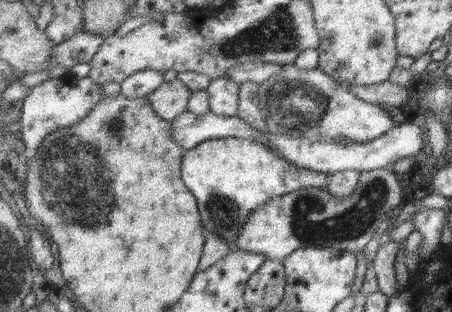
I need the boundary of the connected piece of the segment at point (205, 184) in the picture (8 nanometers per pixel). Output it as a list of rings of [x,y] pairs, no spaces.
[[[236,137],[212,139],[198,144],[185,153],[182,169],[184,184],[188,184],[187,187],[200,200],[200,214],[202,214],[202,220],[204,220],[204,228],[221,236],[228,244],[232,244],[234,250],[240,249],[237,246],[237,234],[252,211],[255,211],[256,208],[261,207],[262,204],[267,203],[275,196],[284,196],[306,187],[326,187],[329,175],[325,172],[300,168],[286,158],[280,157],[274,149],[252,142],[252,140]]]

